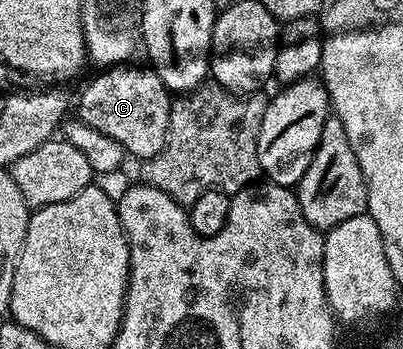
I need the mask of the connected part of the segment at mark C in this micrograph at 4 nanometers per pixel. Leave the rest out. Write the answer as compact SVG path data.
M133 64L110 66L100 74L80 94L79 121L98 128L110 140L122 144L125 155L132 154L139 160L147 160L164 151L166 132L170 124L170 108L173 95L162 84L155 70Z

